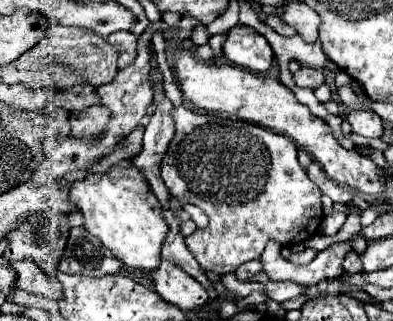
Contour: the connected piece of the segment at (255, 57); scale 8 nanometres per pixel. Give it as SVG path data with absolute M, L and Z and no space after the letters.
M240 26L230 30L222 50L230 62L242 66L244 70L268 72L272 68L274 52L268 40L250 26Z

